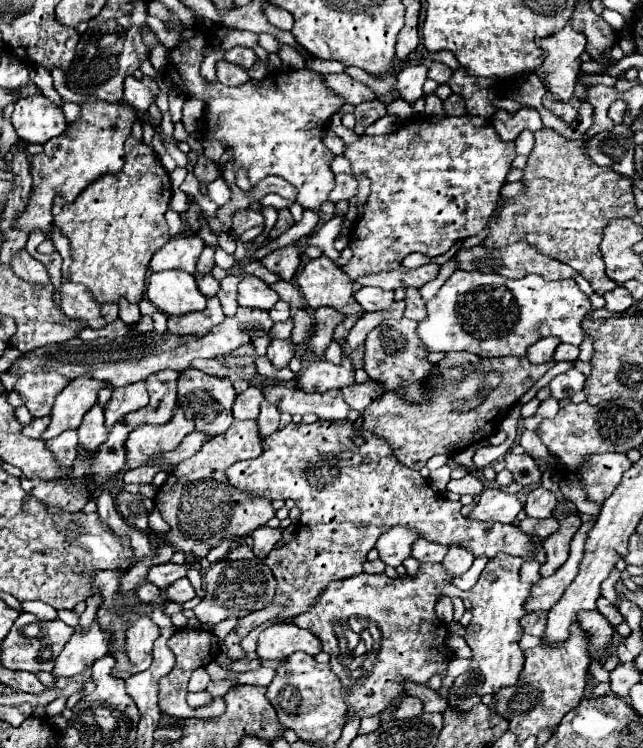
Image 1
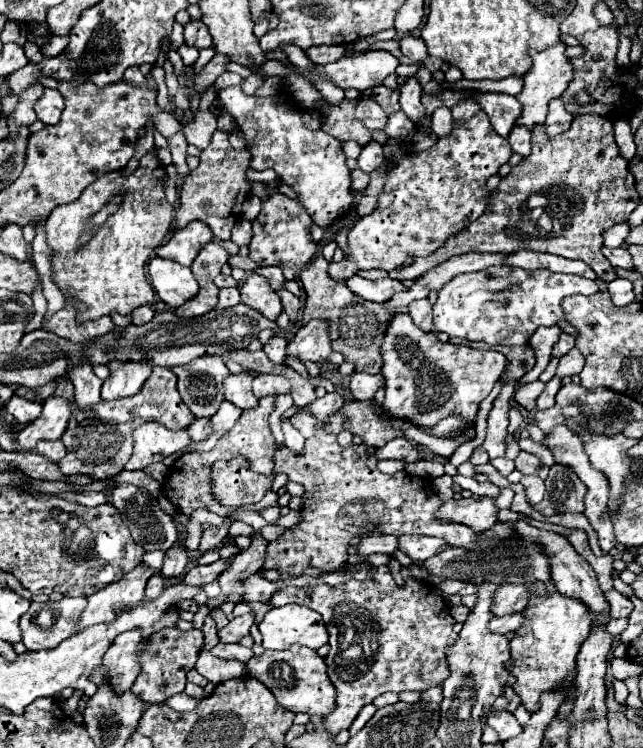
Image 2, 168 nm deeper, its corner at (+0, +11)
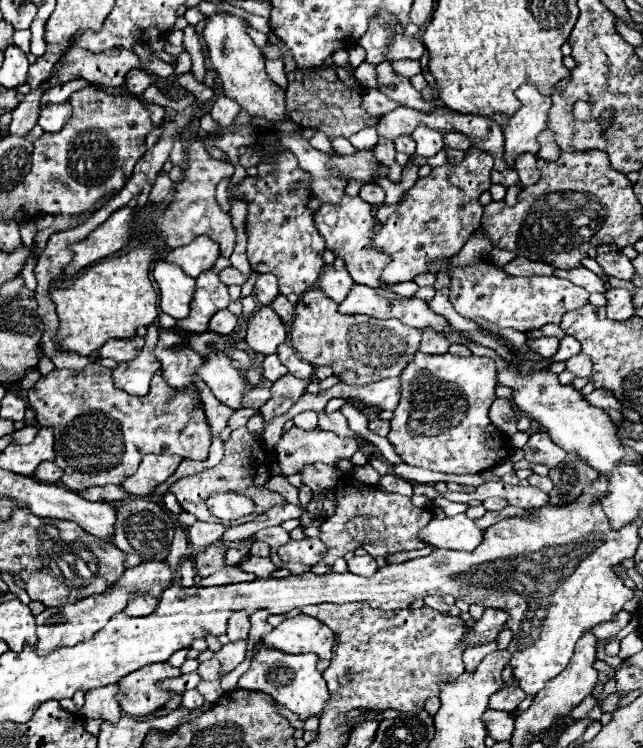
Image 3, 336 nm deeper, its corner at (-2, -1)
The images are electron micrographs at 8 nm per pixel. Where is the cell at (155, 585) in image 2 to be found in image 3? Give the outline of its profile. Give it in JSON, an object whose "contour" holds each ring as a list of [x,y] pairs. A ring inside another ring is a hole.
{"contour":[[[135,596],[129,600],[127,608],[125,608],[125,614],[127,616],[147,616],[151,614],[153,610],[157,608],[157,598],[153,596]]]}

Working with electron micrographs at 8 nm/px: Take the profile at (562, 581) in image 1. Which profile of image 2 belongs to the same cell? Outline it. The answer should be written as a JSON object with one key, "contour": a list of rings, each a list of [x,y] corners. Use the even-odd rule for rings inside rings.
{"contour":[[[533,582],[529,586],[525,584],[505,584],[495,592],[495,606],[493,614],[505,616],[511,612],[523,612],[527,608],[531,596],[547,596],[547,588],[543,582]]]}

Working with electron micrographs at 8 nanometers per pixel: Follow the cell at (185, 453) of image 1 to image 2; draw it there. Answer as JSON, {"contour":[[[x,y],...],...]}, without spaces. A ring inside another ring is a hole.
{"contour":[[[223,402],[221,408],[219,408],[219,412],[209,420],[209,426],[211,426],[213,432],[231,430],[239,416],[241,416],[241,408],[237,408],[237,406],[231,404],[231,402]]]}

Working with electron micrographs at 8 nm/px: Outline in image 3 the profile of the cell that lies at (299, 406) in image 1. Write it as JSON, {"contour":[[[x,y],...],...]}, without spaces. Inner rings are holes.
{"contour":[[[255,386],[247,392],[247,396],[243,396],[243,408],[261,408],[271,396],[269,386]]]}

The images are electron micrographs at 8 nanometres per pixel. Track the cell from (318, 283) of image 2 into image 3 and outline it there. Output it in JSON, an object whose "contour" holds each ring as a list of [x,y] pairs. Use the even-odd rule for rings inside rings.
{"contour":[[[313,288],[301,296],[301,300],[295,304],[295,318],[291,322],[291,346],[295,352],[309,362],[311,366],[329,366],[337,378],[345,384],[365,386],[389,376],[401,376],[403,368],[411,362],[411,356],[419,350],[421,342],[421,330],[405,326],[399,320],[371,320],[369,316],[345,316],[337,312],[337,304],[323,296],[319,288]]]}

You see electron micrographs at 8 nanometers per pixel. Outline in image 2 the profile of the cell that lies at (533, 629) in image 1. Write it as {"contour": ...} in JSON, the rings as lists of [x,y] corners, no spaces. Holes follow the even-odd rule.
{"contour":[[[515,612],[515,614],[509,614],[509,616],[493,618],[493,620],[489,622],[489,628],[491,628],[493,632],[507,634],[507,632],[515,632],[523,622],[525,622],[525,614],[523,614],[523,612]]]}

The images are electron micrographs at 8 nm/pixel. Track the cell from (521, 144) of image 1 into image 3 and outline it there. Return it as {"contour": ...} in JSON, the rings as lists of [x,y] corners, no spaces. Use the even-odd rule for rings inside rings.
{"contour":[[[523,154],[515,162],[515,170],[521,178],[523,186],[531,186],[539,182],[539,170],[537,170],[537,158],[533,154]]]}

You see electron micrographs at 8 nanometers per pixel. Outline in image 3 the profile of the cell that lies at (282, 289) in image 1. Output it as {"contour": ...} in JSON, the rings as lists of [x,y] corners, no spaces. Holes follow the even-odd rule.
{"contour":[[[257,274],[257,282],[255,282],[253,292],[255,292],[255,298],[257,298],[263,306],[271,304],[271,300],[279,294],[275,276],[271,276],[271,274]]]}

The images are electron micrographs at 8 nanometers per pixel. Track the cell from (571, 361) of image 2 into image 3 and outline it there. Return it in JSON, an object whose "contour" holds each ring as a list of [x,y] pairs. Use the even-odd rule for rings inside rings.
{"contour":[[[583,352],[575,354],[573,358],[567,360],[567,370],[571,370],[579,378],[589,378],[591,376],[591,366],[593,366],[591,358],[583,356]]]}

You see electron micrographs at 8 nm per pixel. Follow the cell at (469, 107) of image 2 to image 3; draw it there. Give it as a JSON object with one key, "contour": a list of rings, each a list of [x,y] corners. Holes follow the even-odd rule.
{"contour":[[[449,132],[445,136],[445,150],[447,148],[455,148],[455,150],[469,150],[471,148],[471,140],[459,132]]]}

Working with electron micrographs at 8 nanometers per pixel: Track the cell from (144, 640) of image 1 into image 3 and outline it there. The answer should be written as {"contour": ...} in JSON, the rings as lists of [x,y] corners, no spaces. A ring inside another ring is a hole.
{"contour":[[[103,686],[95,688],[85,694],[85,706],[79,710],[83,718],[101,718],[109,724],[117,724],[121,718],[121,708],[117,702],[117,688],[115,686]]]}

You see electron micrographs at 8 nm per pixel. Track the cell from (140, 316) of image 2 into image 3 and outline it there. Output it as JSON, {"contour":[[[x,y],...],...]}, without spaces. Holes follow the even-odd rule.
{"contour":[[[151,324],[141,354],[135,360],[127,364],[119,364],[113,370],[113,380],[119,390],[125,390],[127,394],[135,394],[135,396],[143,396],[149,392],[149,382],[153,374],[161,368],[159,360],[153,354],[155,342],[157,342],[157,326]]]}

